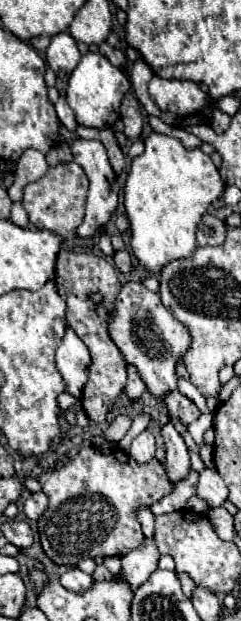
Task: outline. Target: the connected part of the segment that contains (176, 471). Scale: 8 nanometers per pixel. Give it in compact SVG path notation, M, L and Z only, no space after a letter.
M167 423L161 431L163 441L165 441L165 449L167 449L167 457L165 457L165 471L169 475L169 481L173 485L177 485L179 481L189 477L191 471L191 463L189 463L189 449L183 443L183 437L175 431L175 427L171 423Z

